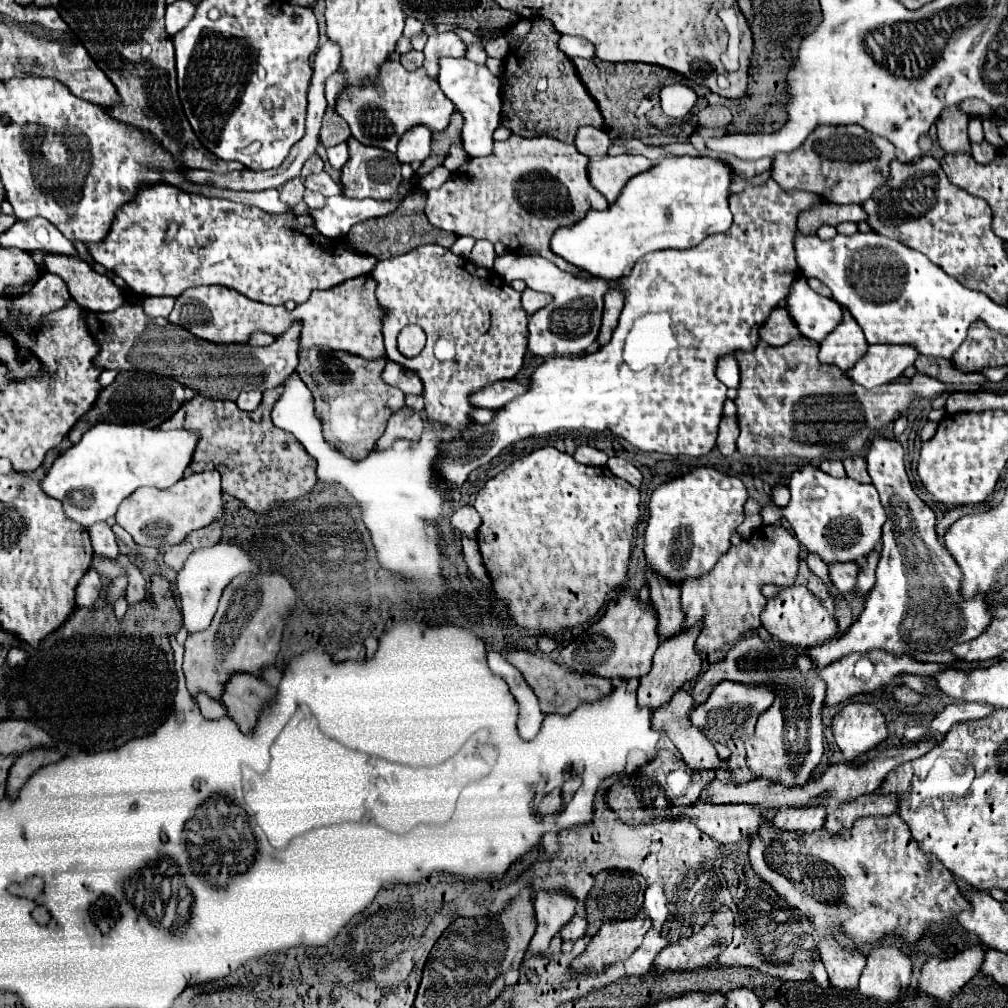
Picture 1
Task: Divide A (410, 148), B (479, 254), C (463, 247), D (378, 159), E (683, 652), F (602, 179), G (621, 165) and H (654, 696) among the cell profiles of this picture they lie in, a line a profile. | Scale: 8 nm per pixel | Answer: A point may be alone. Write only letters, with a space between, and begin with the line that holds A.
A
B
C
D
E H
F G

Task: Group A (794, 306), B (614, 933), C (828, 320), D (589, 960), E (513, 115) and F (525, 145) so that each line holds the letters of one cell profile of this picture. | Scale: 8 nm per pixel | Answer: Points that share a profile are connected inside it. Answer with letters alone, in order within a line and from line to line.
A C
B D
E
F

